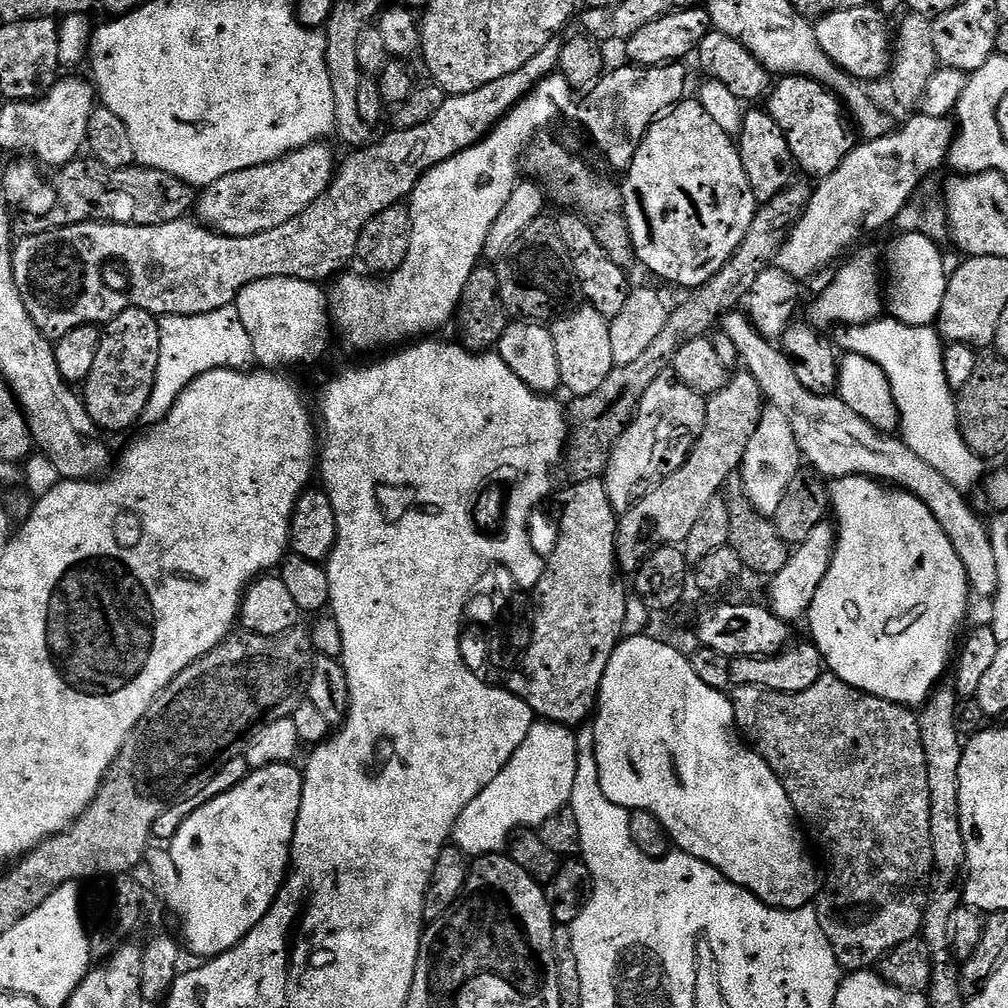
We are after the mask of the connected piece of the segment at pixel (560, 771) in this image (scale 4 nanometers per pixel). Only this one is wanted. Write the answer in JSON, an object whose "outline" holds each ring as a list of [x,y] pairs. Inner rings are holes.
{"outline":[[[533,723],[530,734],[526,734],[526,742],[514,750],[510,762],[498,774],[498,778],[494,778],[494,782],[490,782],[490,786],[486,786],[486,790],[482,790],[482,794],[478,794],[478,798],[466,806],[466,810],[462,810],[454,829],[455,847],[461,848],[472,858],[503,853],[517,830],[525,826],[539,826],[543,820],[550,818],[550,814],[569,807],[575,766],[576,732],[566,724]]]}

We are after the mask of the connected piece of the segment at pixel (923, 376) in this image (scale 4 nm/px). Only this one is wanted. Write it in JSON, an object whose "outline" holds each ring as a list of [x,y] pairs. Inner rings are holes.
{"outline":[[[892,317],[878,318],[869,324],[849,325],[844,336],[845,349],[848,352],[858,353],[868,357],[878,366],[890,382],[891,392],[894,394],[895,404],[900,414],[900,436],[914,454],[920,456],[924,462],[941,472],[951,484],[962,493],[971,493],[985,479],[987,470],[985,459],[980,457],[966,446],[962,438],[957,420],[957,406],[955,393],[946,382],[944,362],[944,342],[936,334],[924,336],[918,327],[906,326]]]}

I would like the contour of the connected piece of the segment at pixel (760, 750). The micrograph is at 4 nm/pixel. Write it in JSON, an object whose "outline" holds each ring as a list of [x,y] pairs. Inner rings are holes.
{"outline":[[[821,674],[818,682],[814,682],[814,686],[810,686],[810,690],[802,690],[801,692],[771,692],[769,688],[759,688],[758,686],[736,686],[731,689],[730,699],[732,701],[732,709],[736,715],[736,727],[743,739],[750,745],[752,751],[757,752],[762,759],[770,766],[770,770],[774,770],[774,774],[782,782],[782,786],[786,790],[786,794],[790,798],[790,802],[794,806],[797,817],[802,821],[803,827],[810,833],[814,839],[820,843],[820,848],[824,851],[824,856],[828,859],[828,876],[823,881],[822,887],[814,901],[814,907],[818,914],[818,922],[822,926],[822,934],[826,934],[826,938],[830,942],[830,946],[834,950],[834,954],[838,958],[841,969],[845,973],[862,972],[871,969],[873,965],[881,960],[890,950],[894,950],[894,946],[902,946],[902,942],[917,939],[921,935],[924,926],[924,911],[930,899],[929,884],[930,877],[933,875],[932,870],[932,843],[930,842],[930,782],[926,774],[926,750],[922,750],[922,734],[920,733],[920,722],[917,713],[911,707],[903,704],[895,704],[889,700],[883,700],[877,696],[866,694],[862,690],[858,690],[854,686],[850,686],[846,682],[842,682],[842,678],[831,674]]]}

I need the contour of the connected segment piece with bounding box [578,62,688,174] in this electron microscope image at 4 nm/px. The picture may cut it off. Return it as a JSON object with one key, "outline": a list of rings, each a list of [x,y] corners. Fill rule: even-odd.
{"outline":[[[683,63],[659,64],[649,68],[639,66],[627,66],[628,68],[616,68],[605,71],[600,81],[590,89],[583,97],[580,104],[579,127],[583,129],[589,140],[592,141],[597,153],[602,157],[605,165],[613,173],[627,173],[628,167],[634,162],[634,154],[642,146],[642,142],[648,136],[650,126],[661,116],[672,111],[681,100],[685,99],[688,88],[688,72]]]}

